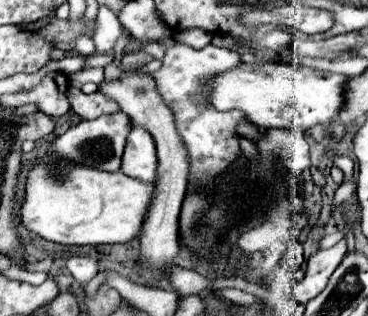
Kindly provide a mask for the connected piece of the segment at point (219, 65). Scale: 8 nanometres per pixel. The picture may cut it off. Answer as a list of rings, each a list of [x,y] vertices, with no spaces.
[[[172,37],[160,39],[158,43],[166,47],[166,55],[162,59],[162,67],[150,73],[150,77],[154,79],[156,91],[160,93],[162,101],[172,110],[177,131],[186,143],[190,159],[188,179],[196,185],[204,185],[210,177],[216,177],[240,157],[240,135],[236,127],[248,121],[248,117],[238,109],[216,111],[212,105],[208,105],[208,81],[220,73],[238,67],[242,61],[238,53],[214,45],[192,49],[184,43],[174,41]]]

